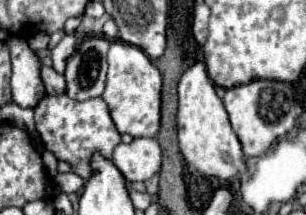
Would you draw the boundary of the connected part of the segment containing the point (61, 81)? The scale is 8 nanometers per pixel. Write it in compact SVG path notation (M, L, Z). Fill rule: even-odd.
M42 65L42 67L40 67L40 77L42 77L42 83L44 83L48 95L66 93L66 79L64 79L64 75L56 73L52 67Z

